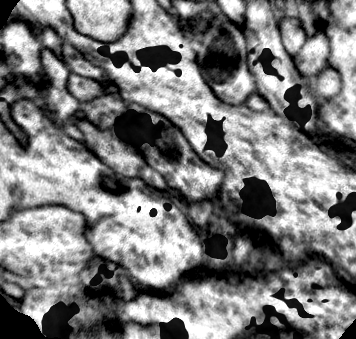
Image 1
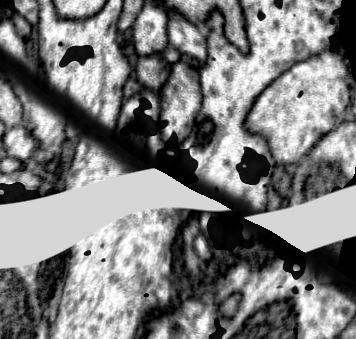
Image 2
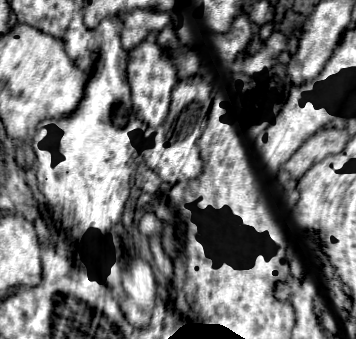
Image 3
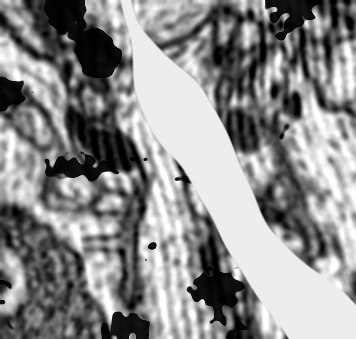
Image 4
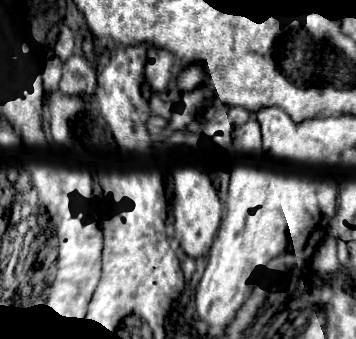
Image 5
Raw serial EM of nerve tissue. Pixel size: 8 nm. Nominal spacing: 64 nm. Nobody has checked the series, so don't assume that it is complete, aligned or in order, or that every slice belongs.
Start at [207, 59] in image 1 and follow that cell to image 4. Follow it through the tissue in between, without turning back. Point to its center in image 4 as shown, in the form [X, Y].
[104, 151]

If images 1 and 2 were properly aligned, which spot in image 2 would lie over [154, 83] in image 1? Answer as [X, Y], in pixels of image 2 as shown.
[100, 87]

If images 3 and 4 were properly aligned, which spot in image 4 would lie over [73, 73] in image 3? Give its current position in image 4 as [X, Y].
[331, 69]

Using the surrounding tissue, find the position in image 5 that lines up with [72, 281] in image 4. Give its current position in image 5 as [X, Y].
[32, 240]

